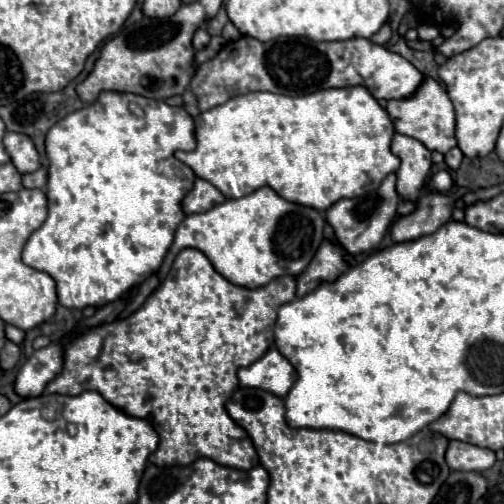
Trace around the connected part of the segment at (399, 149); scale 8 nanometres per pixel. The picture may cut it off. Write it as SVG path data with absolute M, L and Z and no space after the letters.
M395 134L391 150L401 158L397 170L397 192L401 198L417 200L427 176L431 172L431 152L415 138Z

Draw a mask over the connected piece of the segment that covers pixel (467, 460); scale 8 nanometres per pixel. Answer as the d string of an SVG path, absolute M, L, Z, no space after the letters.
M451 440L447 448L447 464L451 470L483 472L495 464L495 452L467 442Z

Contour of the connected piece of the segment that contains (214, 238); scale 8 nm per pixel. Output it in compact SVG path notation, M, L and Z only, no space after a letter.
M263 186L243 198L225 200L223 204L217 204L207 212L187 214L185 220L177 226L171 252L177 254L183 248L199 248L211 260L215 270L223 274L229 282L245 288L259 288L277 276L301 274L311 262L313 254L317 252L319 240L323 240L323 228L325 228L325 218L321 216L321 212L309 206L283 200L273 188Z

